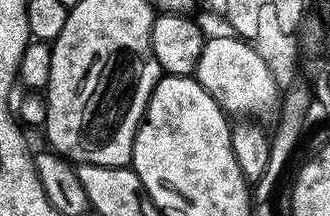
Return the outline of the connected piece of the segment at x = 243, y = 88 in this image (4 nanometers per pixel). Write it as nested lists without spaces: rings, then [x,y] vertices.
[[[238,35],[230,36],[206,38],[201,59],[193,74],[195,80],[228,115],[244,113],[247,117],[263,117],[274,109],[278,110],[281,90],[265,60],[261,59],[254,44],[244,41]]]

